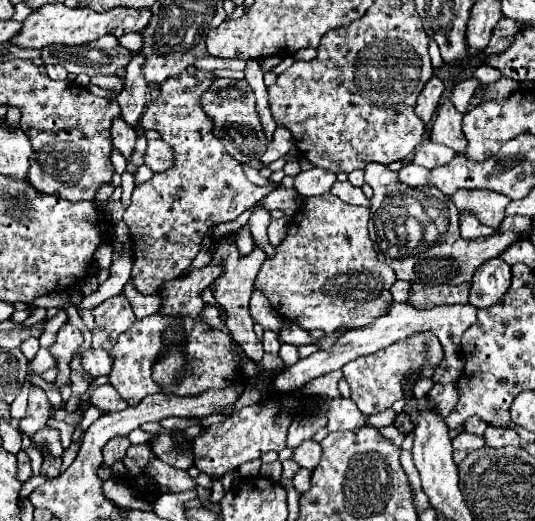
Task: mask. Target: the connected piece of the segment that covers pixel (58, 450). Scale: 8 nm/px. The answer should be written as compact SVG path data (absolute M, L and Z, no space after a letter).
M52 427L40 429L40 431L32 437L32 441L34 441L36 447L40 447L42 443L46 443L46 445L50 447L50 453L52 453L52 455L58 455L58 457L62 457L62 453L65 451L65 449L62 449L62 445L60 445L60 431L58 431L58 429L52 429Z

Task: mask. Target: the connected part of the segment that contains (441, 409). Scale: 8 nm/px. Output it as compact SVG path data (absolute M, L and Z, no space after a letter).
M436 383L436 385L430 389L430 393L428 393L426 397L428 397L430 403L434 403L436 413L438 413L440 417L446 417L446 415L452 411L452 407L456 405L456 401L458 401L454 383L448 383L448 385Z

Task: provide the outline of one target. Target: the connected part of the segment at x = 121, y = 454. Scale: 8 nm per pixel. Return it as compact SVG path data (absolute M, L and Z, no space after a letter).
M116 437L116 439L110 439L106 445L104 445L104 461L102 465L104 467L112 467L114 463L122 461L126 457L126 451L130 447L130 441L128 437Z

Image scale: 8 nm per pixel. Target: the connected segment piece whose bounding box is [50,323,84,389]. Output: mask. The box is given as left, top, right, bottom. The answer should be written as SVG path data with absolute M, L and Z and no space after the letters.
M64 323L58 331L58 337L54 341L54 347L50 347L52 357L58 361L58 377L54 381L56 389L62 389L64 385L70 385L70 359L74 351L84 343L84 335L80 329L76 329L70 323Z

